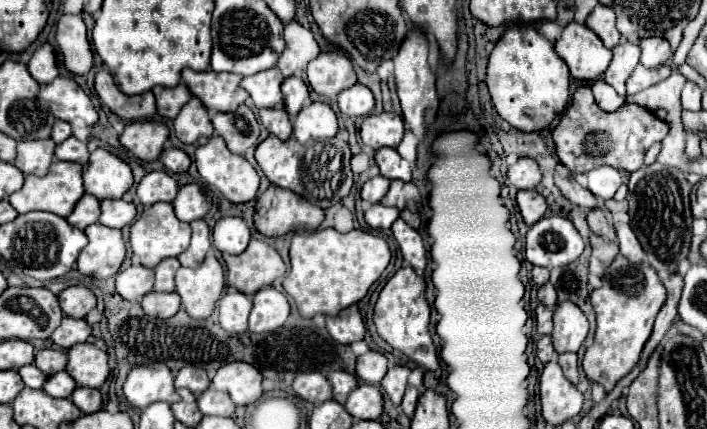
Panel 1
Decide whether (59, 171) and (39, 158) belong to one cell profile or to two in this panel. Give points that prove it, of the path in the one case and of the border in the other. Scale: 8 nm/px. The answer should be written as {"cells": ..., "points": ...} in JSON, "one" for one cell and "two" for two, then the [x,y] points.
{"cells":"two","points":[[25,175],[34,175],[41,177],[45,176],[48,173],[49,167],[51,166],[53,159],[55,159]]}

